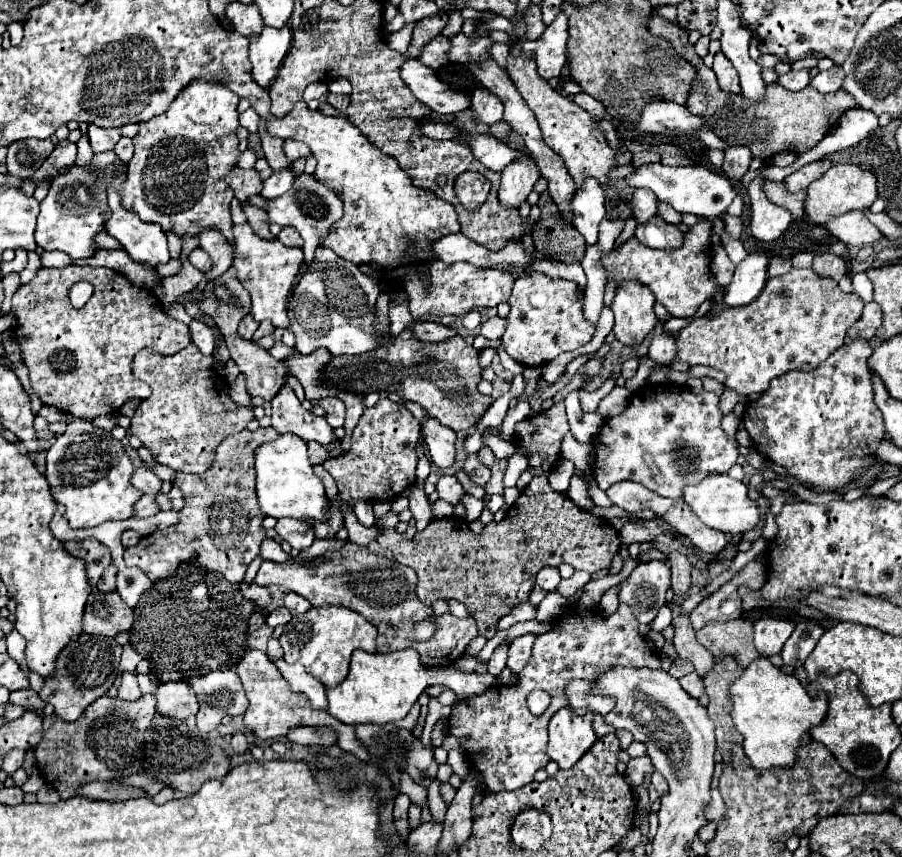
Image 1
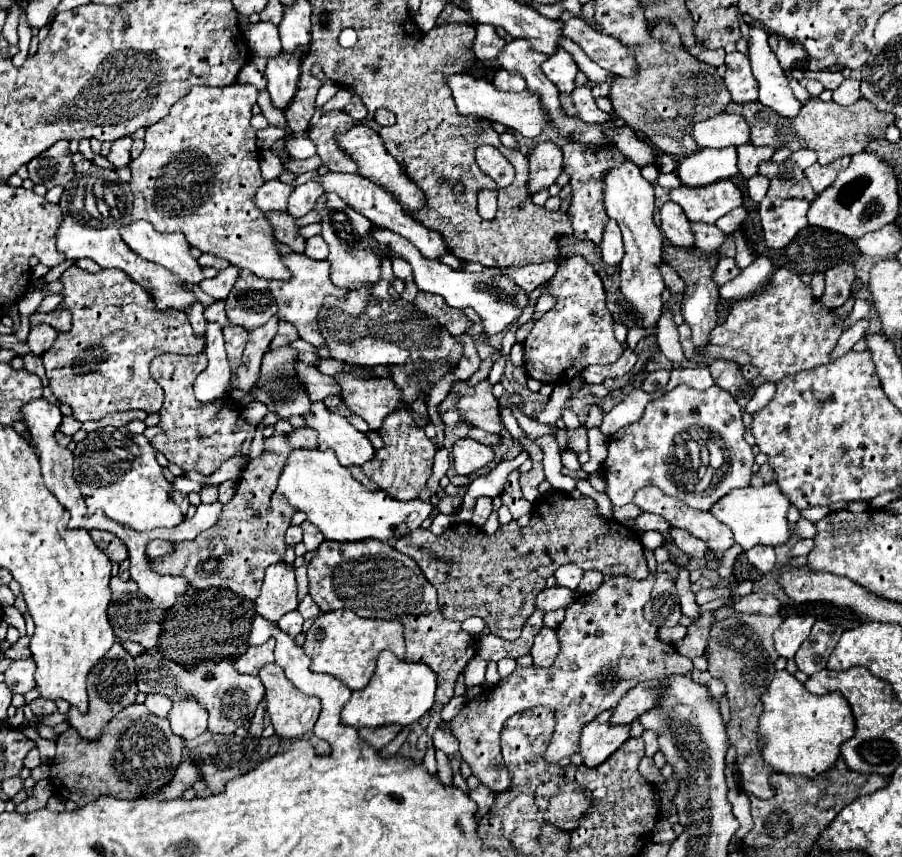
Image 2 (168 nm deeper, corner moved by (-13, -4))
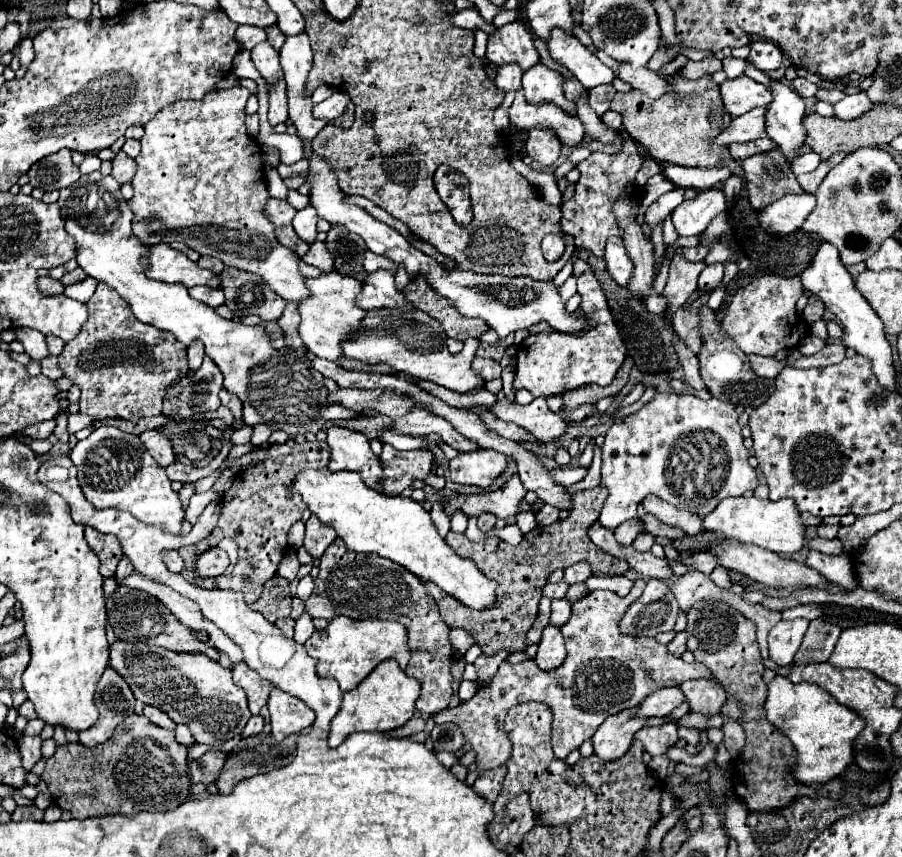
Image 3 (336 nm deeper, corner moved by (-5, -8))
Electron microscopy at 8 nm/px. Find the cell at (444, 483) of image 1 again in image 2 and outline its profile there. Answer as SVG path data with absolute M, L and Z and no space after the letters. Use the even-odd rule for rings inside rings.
M480 496L476 502L474 502L474 508L472 508L472 524L474 526L478 526L478 528L482 528L484 526L484 522L488 520L488 516L490 516L490 504L492 504L492 500L490 498L486 498L486 496Z

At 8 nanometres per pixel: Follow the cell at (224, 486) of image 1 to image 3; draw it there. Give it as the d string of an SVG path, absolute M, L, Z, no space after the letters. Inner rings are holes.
M304 442L304 444L282 444L282 446L270 446L266 448L268 458L252 468L246 468L244 472L236 474L234 484L228 488L228 492L222 496L222 514L212 530L210 536L206 536L202 542L180 548L180 554L184 558L184 570L182 576L188 582L200 584L204 588L230 588L230 590L240 590L244 592L244 600L248 604L256 602L262 594L264 582L272 578L278 570L278 564L282 556L288 550L288 532L294 522L302 518L302 512L306 510L304 500L292 492L292 478L296 478L296 470L306 470L306 468L324 468L328 466L330 450L326 442ZM222 538L234 538L240 546L240 564L234 566L234 570L228 576L218 576L218 578L200 578L196 574L196 558L214 548Z

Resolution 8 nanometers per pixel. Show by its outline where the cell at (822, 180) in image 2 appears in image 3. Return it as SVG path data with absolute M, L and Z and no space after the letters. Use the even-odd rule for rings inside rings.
M844 152L832 154L828 160L820 162L820 166L818 166L814 172L800 174L800 176L798 176L798 184L802 186L802 190L804 190L804 192L814 192L814 190L822 184L822 180L826 178L826 174L828 174L836 164L840 164L840 162L844 160L844 156L846 156Z

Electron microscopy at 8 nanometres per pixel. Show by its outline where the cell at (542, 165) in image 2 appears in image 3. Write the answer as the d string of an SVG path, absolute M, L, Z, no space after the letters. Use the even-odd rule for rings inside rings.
M532 128L530 136L528 136L528 142L526 142L526 148L528 148L528 156L538 166L546 168L546 166L552 166L558 160L562 144L556 138L556 134L552 134L552 130Z

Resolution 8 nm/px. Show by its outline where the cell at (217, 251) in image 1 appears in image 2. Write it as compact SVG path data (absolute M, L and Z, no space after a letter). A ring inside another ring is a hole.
M228 266L228 268L222 270L216 278L210 278L210 280L200 282L200 288L202 288L208 296L212 296L212 298L216 298L216 300L226 300L226 296L230 294L230 290L232 290L238 274L240 274L240 268L238 268L238 266Z

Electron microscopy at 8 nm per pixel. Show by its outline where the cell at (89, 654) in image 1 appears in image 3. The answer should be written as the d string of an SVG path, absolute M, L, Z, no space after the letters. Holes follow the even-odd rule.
M106 668L96 688L96 706L100 710L98 722L80 734L80 742L88 748L104 744L112 738L116 726L134 714L136 698L130 686L112 668Z

